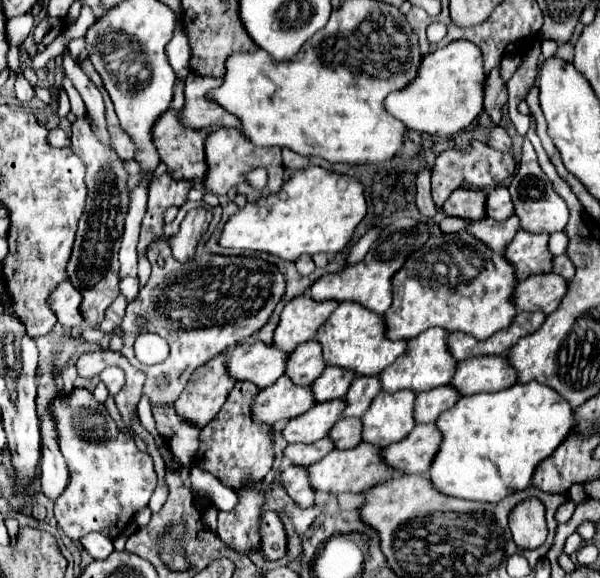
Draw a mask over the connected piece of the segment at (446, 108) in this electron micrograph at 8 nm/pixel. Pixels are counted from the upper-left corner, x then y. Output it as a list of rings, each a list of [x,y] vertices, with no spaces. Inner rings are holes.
[[[455,40],[447,44],[445,48],[439,48],[423,58],[423,66],[415,78],[415,84],[409,84],[401,92],[393,92],[387,96],[385,106],[387,110],[401,120],[409,130],[419,130],[427,134],[437,134],[437,136],[449,136],[457,134],[459,130],[465,130],[469,124],[477,120],[477,116],[483,112],[483,86],[485,86],[487,74],[483,70],[483,54],[475,44],[469,40]]]

